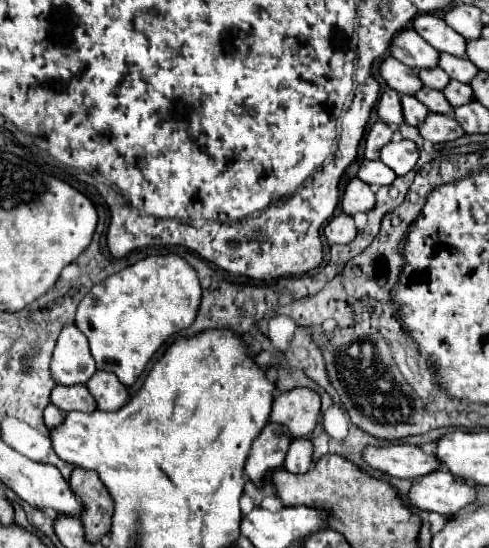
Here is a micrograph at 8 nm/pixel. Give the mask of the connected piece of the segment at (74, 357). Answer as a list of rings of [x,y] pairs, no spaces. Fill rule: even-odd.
[[[69,325],[61,331],[49,371],[51,379],[59,385],[85,383],[97,371],[87,339],[81,335],[81,331],[77,331],[75,325]]]

